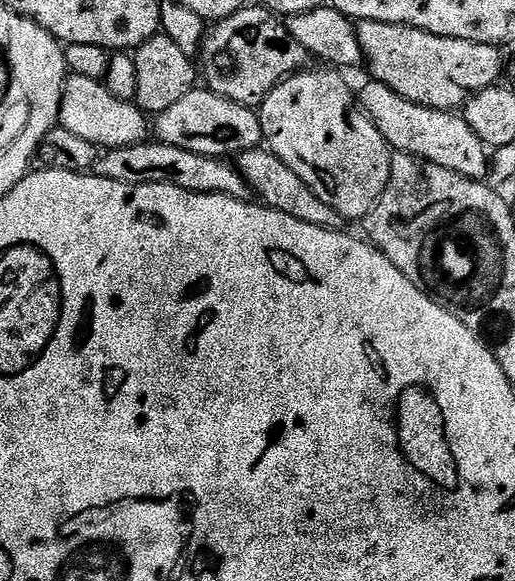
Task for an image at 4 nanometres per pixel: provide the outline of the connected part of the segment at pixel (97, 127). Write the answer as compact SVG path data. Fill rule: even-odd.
M68 74L63 87L59 126L69 129L69 133L74 133L84 141L93 141L93 145L100 149L137 145L149 135L148 116L134 102L113 97L106 82L73 74Z

